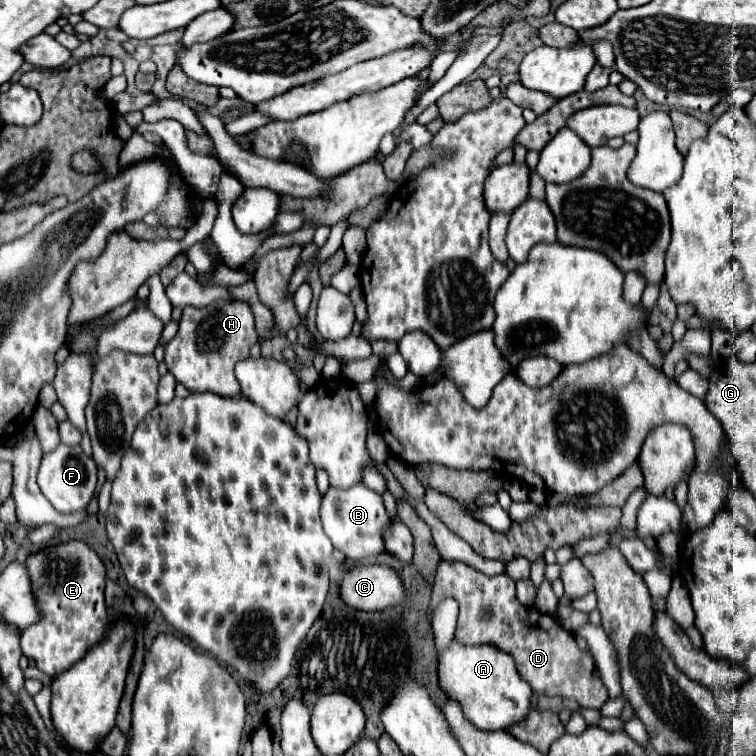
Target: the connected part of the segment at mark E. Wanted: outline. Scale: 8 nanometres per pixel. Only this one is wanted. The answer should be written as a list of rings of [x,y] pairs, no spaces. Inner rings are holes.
[[[69,541],[31,555],[27,559],[27,571],[43,615],[37,625],[31,625],[31,629],[21,633],[21,649],[43,673],[55,677],[77,663],[107,631],[103,597],[105,567],[91,547],[81,541]]]

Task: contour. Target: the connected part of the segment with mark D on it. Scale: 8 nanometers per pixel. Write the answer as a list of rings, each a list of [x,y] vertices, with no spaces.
[[[443,559],[433,585],[429,617],[437,607],[437,601],[445,597],[455,597],[459,601],[455,639],[461,645],[495,645],[509,653],[515,659],[521,679],[527,681],[535,693],[571,697],[581,707],[591,709],[601,709],[607,701],[607,689],[601,683],[593,657],[577,647],[573,635],[555,623],[555,617],[523,607],[515,595],[515,581],[507,575],[501,573],[485,577],[481,571],[465,565],[463,561]]]

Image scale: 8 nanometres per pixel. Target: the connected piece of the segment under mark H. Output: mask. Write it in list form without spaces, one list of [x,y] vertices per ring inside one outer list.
[[[243,301],[213,303],[201,309],[185,307],[175,339],[165,345],[165,363],[173,377],[187,389],[233,397],[239,395],[239,383],[233,367],[237,361],[249,357],[249,349],[257,339],[255,317]]]

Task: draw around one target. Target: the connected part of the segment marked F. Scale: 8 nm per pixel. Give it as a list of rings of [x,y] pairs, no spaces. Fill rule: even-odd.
[[[59,445],[55,451],[47,453],[43,457],[41,469],[39,469],[39,489],[41,493],[49,499],[49,503],[59,511],[59,513],[73,513],[79,509],[85,509],[91,497],[95,495],[95,485],[97,485],[97,465],[91,457],[87,457],[79,445]]]

